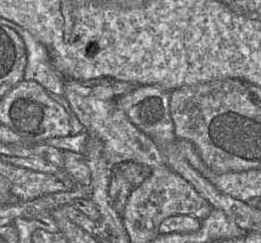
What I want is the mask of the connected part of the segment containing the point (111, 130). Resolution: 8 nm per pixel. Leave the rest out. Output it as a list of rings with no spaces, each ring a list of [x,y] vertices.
[[[100,77],[81,81],[64,79],[64,97],[71,110],[84,126],[89,136],[99,139],[103,144],[103,155],[113,168],[128,161],[140,163],[151,169],[165,167],[165,158],[157,142],[133,125],[126,114],[118,107],[116,98],[133,91],[137,84]]]

